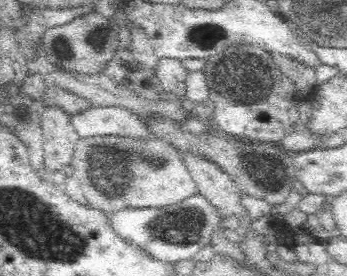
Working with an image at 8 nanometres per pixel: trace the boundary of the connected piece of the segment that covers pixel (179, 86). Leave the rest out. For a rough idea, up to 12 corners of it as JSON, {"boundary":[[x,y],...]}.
{"boundary":[[161,59],[155,77],[174,101],[188,100],[189,72],[180,62]]}

